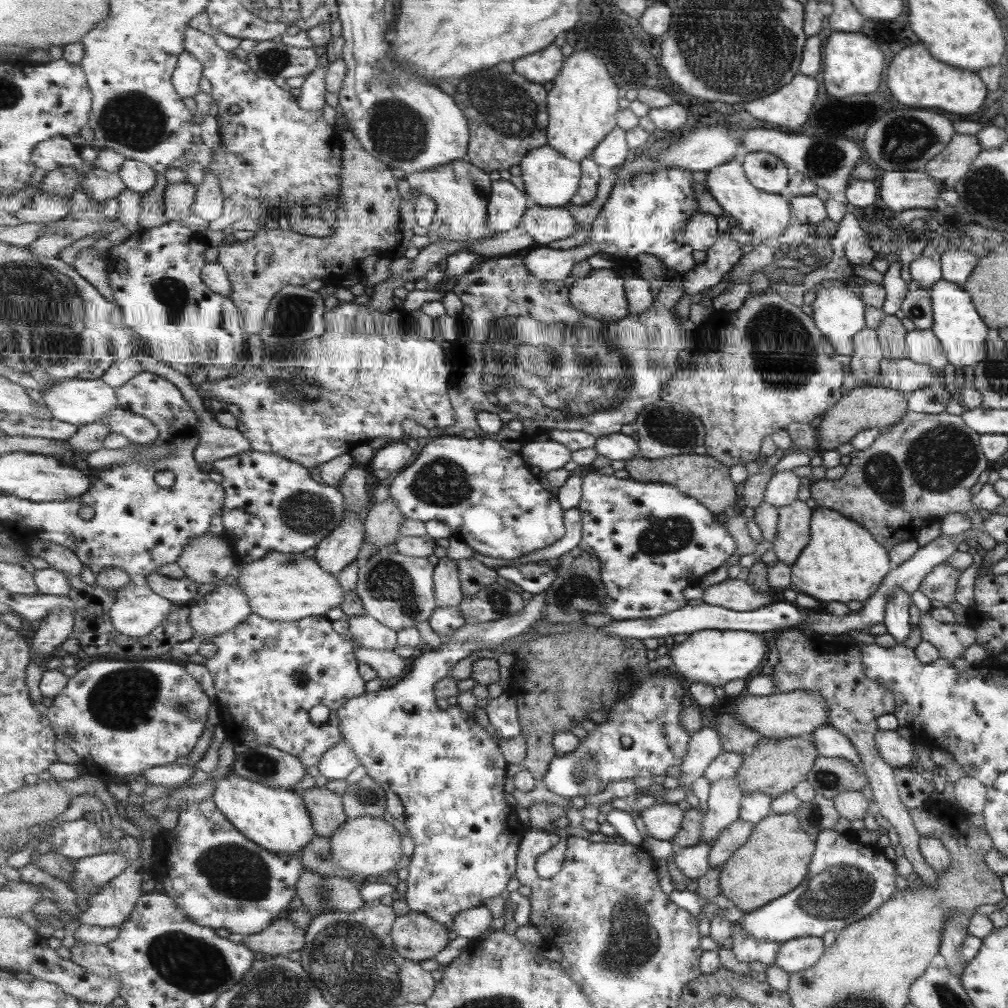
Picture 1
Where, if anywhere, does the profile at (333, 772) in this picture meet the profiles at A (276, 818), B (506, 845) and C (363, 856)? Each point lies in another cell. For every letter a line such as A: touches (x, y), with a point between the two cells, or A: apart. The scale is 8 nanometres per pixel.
A: apart
B: touches (353, 750)
C: apart

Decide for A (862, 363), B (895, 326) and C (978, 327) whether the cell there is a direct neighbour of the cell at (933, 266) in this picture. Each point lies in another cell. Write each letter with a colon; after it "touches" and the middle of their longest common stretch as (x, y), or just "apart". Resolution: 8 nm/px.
A: apart
B: apart
C: touches (933, 284)

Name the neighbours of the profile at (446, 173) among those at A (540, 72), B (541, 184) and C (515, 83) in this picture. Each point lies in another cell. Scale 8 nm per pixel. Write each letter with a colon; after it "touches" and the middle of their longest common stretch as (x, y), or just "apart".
A: apart
B: apart
C: touches (477, 165)

